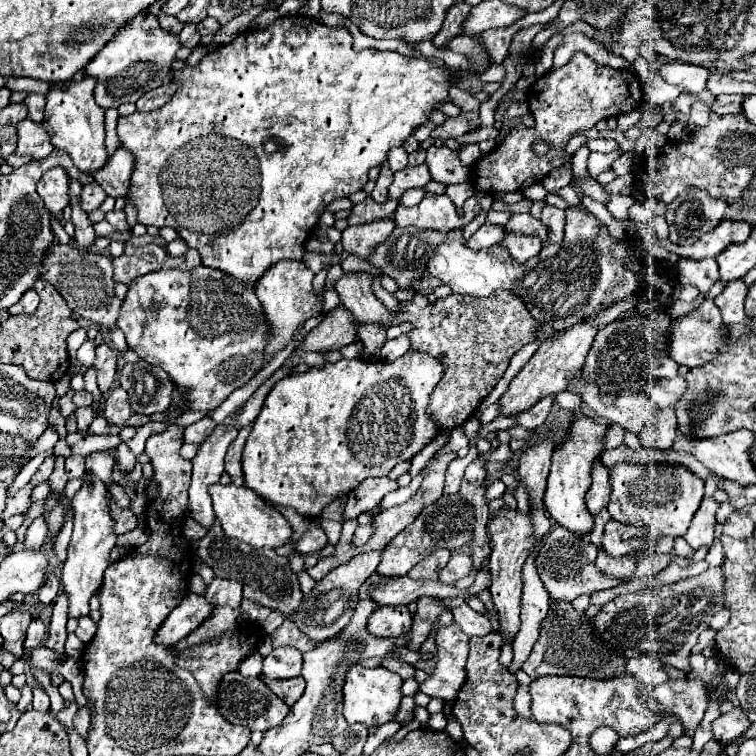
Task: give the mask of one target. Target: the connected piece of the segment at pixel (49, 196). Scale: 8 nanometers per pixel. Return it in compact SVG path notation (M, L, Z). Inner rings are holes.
M52 167L38 181L36 189L38 189L40 197L44 199L44 205L52 213L60 213L70 203L68 183L70 183L70 177L68 177L68 173L66 173L64 167Z

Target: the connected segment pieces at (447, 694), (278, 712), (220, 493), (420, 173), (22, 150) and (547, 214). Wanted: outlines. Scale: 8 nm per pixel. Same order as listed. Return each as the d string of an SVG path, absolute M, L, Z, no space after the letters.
M450 625L446 629L438 629L436 633L436 669L428 679L420 685L420 691L430 697L440 697L444 701L452 701L466 681L466 659L468 659L468 635L458 629L458 625Z
M230 671L222 677L222 681L218 683L218 693L214 703L218 705L222 717L228 719L230 723L262 733L266 729L272 729L274 725L280 725L282 719L290 713L290 707L286 707L286 703L280 697L276 697L258 677L244 677L240 671Z
M214 483L214 485L210 485L208 491L210 491L212 501L214 501L214 513L220 519L222 529L228 537L240 539L240 541L254 545L254 547L272 547L272 549L290 541L290 535L292 535L290 523L284 519L284 515L278 509L268 505L250 487L244 487L244 485L236 487L232 483L230 485Z
M422 163L422 165L416 165L416 167L406 167L402 171L396 171L394 173L394 181L390 185L390 191L388 191L388 197L394 197L394 199L400 199L400 195L406 191L406 189L412 189L412 187L424 187L428 181L430 181L430 171L428 171L428 165Z
M24 119L16 127L18 127L18 149L16 149L18 155L44 159L54 151L54 145L50 143L50 135L40 123L32 119Z
M546 205L540 219L548 227L548 243L562 243L564 239L564 211L552 205Z

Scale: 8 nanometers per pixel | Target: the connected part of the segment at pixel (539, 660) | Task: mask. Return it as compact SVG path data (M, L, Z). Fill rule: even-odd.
M552 601L550 613L546 621L542 623L540 637L522 665L522 671L530 677L544 677L544 675L578 675L578 677L590 677L590 679L610 679L624 673L626 659L608 651L590 629L590 619L586 619L584 625L580 625L582 613L574 611L568 601Z

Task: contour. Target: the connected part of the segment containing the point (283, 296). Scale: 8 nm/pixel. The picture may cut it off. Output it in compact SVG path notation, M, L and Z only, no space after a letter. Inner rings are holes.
M278 261L270 269L266 269L266 273L256 281L254 285L256 295L262 301L264 313L272 325L272 339L270 339L270 349L266 349L266 361L270 361L272 355L292 339L300 323L322 311L322 301L316 299L312 291L312 277L314 273L306 269L302 261Z

